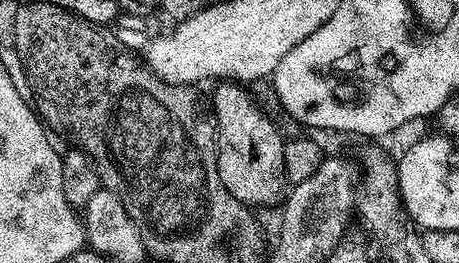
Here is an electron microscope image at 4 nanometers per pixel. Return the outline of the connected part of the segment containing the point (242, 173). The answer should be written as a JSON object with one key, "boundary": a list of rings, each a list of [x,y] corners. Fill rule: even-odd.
{"boundary":[[[218,84],[214,90],[214,102],[212,98],[212,109],[214,111],[215,120],[218,123],[217,130],[217,144],[218,144],[218,175],[220,180],[224,184],[224,188],[228,188],[228,192],[232,192],[235,203],[241,204],[242,202],[246,206],[274,206],[277,207],[279,203],[283,201],[284,195],[288,190],[288,181],[285,172],[285,160],[284,160],[284,148],[286,142],[284,141],[282,134],[278,131],[273,124],[269,122],[264,115],[260,112],[260,108],[252,100],[249,89],[242,84]]]}

